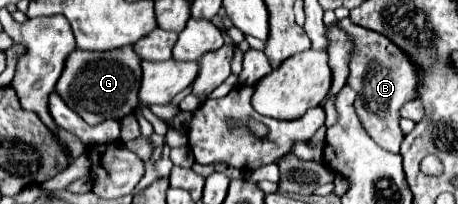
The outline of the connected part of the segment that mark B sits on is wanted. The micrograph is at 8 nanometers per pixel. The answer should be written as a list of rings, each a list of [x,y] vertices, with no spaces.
[[[342,19],[338,25],[346,33],[350,33],[354,41],[348,85],[360,87],[358,99],[354,103],[358,117],[362,119],[362,125],[366,127],[368,135],[376,141],[376,145],[380,145],[390,153],[398,153],[404,137],[398,127],[400,121],[398,111],[406,101],[416,99],[418,71],[414,71],[414,63],[410,63],[410,59],[406,59],[406,55],[402,55],[402,51],[398,51],[398,47],[394,47],[394,43],[390,43],[390,39],[386,39],[384,35],[378,35],[376,31],[370,29],[362,29],[354,25],[350,19]]]

